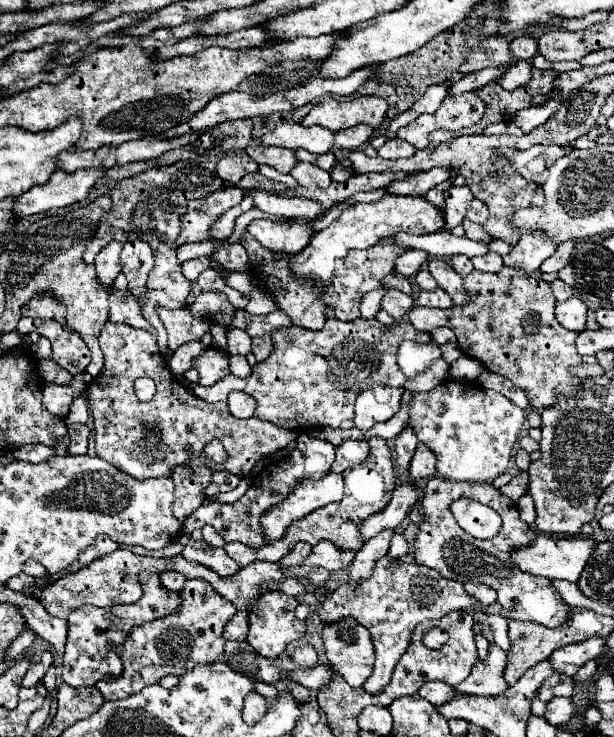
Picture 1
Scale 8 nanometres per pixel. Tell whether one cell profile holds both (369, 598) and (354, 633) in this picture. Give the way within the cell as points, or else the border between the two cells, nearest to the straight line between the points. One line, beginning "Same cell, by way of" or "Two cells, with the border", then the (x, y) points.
Two cells, with the border (324, 623), (337, 623), (337, 620), (351, 617), (371, 633), (376, 660), (372, 674), (367, 676), (366, 682), (363, 685)

